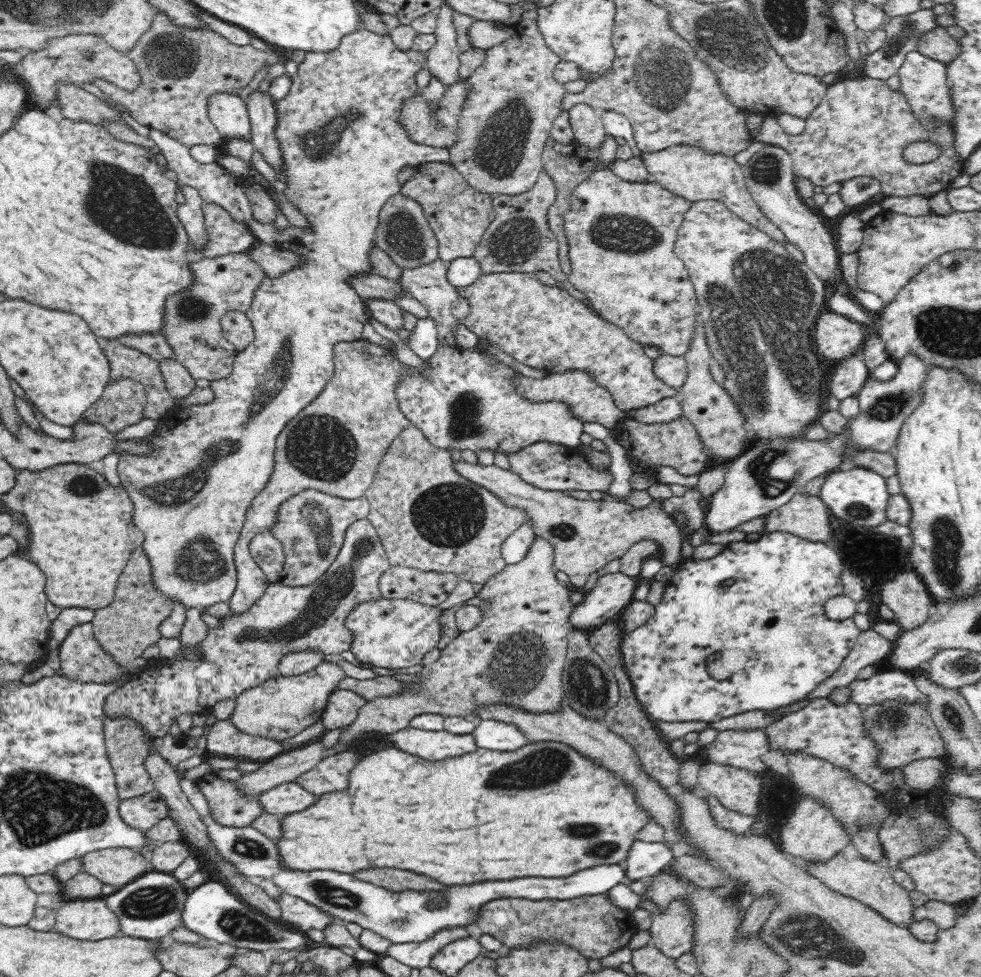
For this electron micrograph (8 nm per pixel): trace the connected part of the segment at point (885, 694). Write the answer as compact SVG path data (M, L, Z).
M884 671L866 680L856 679L848 684L852 689L852 703L863 708L894 700L904 705L922 705L924 711L932 711L928 695L918 689L910 673Z

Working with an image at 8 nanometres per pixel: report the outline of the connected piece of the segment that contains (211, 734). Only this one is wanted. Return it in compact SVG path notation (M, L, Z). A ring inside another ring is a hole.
M229 719L216 720L210 731L205 734L205 750L236 760L267 762L282 753L319 740L327 731L324 730L320 736L312 738L309 742L287 744L279 740L246 734L238 730Z

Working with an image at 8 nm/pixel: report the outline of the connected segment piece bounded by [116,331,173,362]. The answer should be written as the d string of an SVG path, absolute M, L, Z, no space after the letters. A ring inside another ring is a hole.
M132 331L118 335L120 343L159 360L173 357L172 349L168 346L164 335L160 331L134 333Z

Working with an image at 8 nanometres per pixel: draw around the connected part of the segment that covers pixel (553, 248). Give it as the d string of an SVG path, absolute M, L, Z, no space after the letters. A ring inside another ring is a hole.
M542 169L537 181L526 191L517 195L497 194L491 196L494 221L484 232L473 257L478 261L481 272L546 272L555 281L566 282L568 275L561 269L557 257L558 243L554 233L548 229L546 212L556 198L556 185L552 175Z

